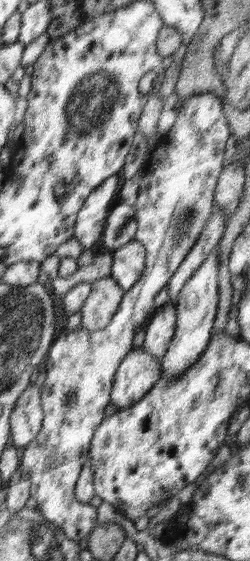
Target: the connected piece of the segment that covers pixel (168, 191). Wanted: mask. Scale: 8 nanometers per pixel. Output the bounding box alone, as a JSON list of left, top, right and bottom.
[19,92,230,541]

